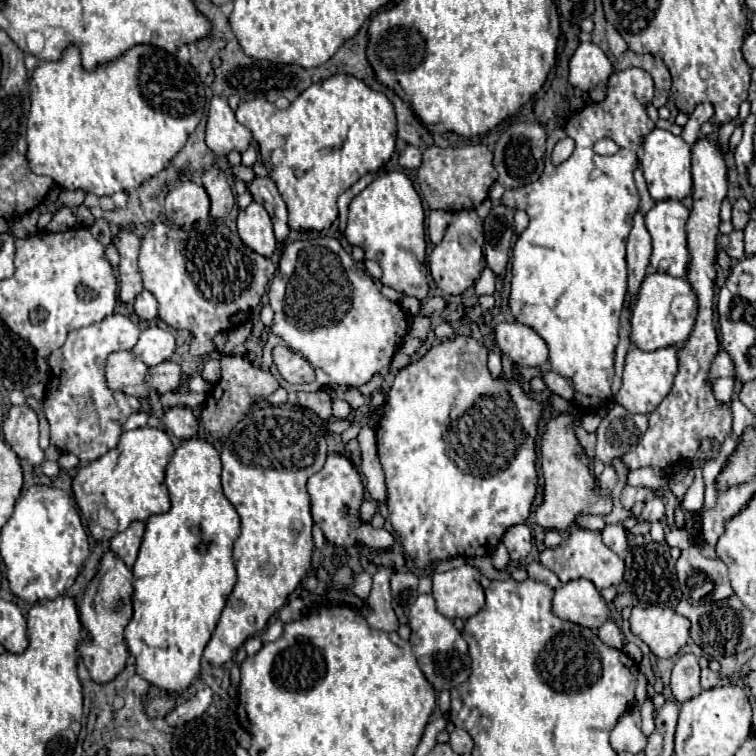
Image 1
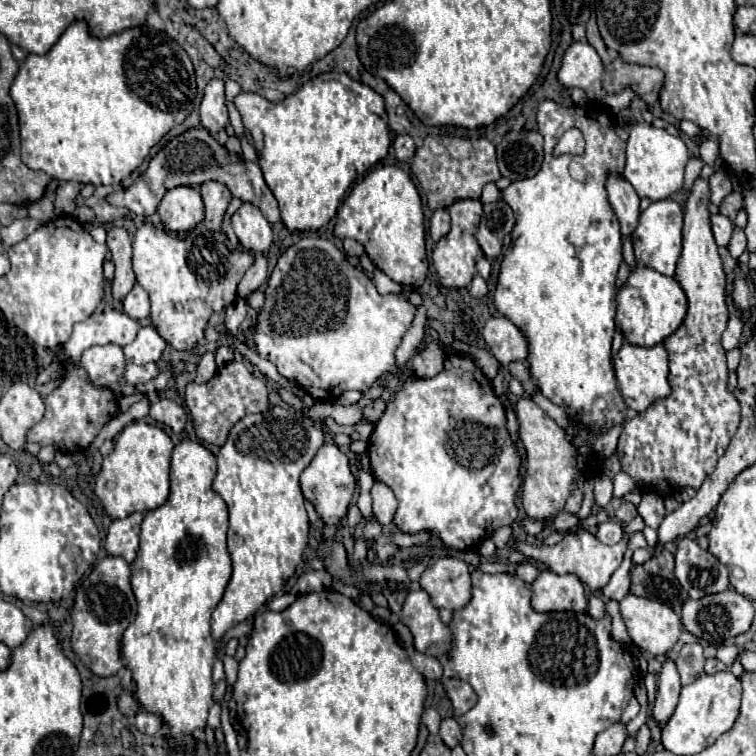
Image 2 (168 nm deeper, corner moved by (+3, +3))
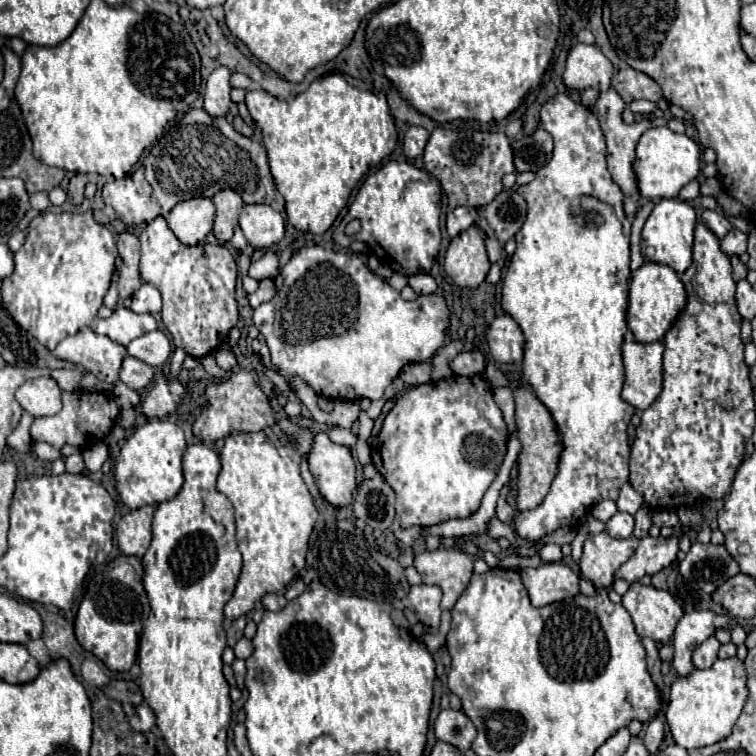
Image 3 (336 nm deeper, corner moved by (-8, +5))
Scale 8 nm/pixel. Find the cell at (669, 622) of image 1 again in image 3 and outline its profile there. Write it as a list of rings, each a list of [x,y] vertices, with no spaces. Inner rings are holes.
[[[634,583],[622,597],[624,609],[630,613],[636,633],[650,637],[656,643],[670,643],[676,623],[682,619],[682,607],[672,599],[668,591],[644,587]]]

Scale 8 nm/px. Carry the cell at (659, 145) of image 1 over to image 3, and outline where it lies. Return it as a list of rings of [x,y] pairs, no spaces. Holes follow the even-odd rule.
[[[650,127],[642,133],[636,147],[634,169],[638,175],[638,189],[644,199],[670,199],[700,173],[700,147],[688,135],[678,135],[668,127]]]

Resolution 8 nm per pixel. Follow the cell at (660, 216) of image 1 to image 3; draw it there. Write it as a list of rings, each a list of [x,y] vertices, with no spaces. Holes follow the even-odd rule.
[[[662,199],[650,213],[642,229],[642,255],[646,261],[664,263],[682,275],[692,263],[692,237],[694,237],[696,215],[694,209],[680,199]]]

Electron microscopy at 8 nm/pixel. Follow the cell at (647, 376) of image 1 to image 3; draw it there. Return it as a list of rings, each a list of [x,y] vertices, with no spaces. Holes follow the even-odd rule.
[[[626,341],[622,345],[622,361],[626,383],[622,389],[622,399],[634,405],[636,409],[648,409],[656,401],[662,389],[664,345]]]

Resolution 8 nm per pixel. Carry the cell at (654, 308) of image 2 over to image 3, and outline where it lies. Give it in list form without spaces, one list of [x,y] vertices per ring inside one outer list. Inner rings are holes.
[[[644,263],[632,273],[628,295],[628,327],[640,343],[662,341],[686,305],[686,287],[676,271],[662,263]]]

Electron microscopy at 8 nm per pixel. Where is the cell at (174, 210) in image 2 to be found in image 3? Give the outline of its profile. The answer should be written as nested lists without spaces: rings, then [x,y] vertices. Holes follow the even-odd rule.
[[[194,197],[180,201],[168,215],[166,221],[174,235],[184,245],[196,245],[206,239],[214,223],[214,203],[208,197]]]

